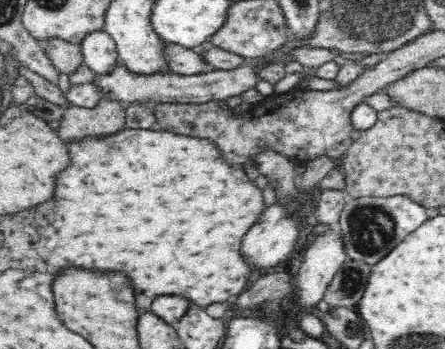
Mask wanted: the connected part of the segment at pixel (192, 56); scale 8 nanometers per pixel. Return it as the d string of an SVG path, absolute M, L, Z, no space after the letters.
M167 42L165 45L167 66L175 74L194 75L210 71L205 59L193 49Z

